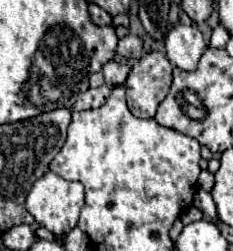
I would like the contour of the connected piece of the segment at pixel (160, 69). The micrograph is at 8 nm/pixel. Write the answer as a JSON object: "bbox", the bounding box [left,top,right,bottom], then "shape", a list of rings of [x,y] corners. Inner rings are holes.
{"bbox":[124,50,174,118],"shape":[[[164,50],[148,52],[132,66],[124,88],[128,110],[136,118],[154,118],[158,104],[170,90],[172,70],[174,66]]]}

